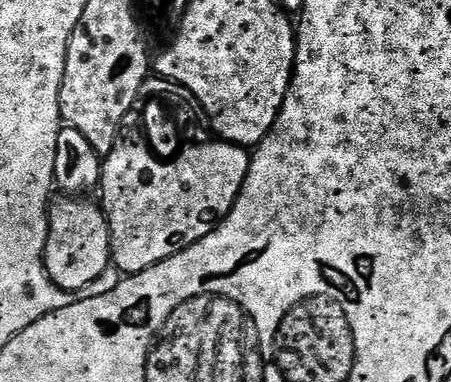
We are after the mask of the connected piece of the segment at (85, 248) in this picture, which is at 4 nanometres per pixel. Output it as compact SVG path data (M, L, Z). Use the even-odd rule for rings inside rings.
M60 197L48 208L48 236L44 250L44 264L53 285L61 287L63 291L87 292L89 290L87 287L91 283L98 282L103 277L104 270L112 263L112 242L108 219L104 216L103 206L99 202L91 203L90 199L88 197Z

